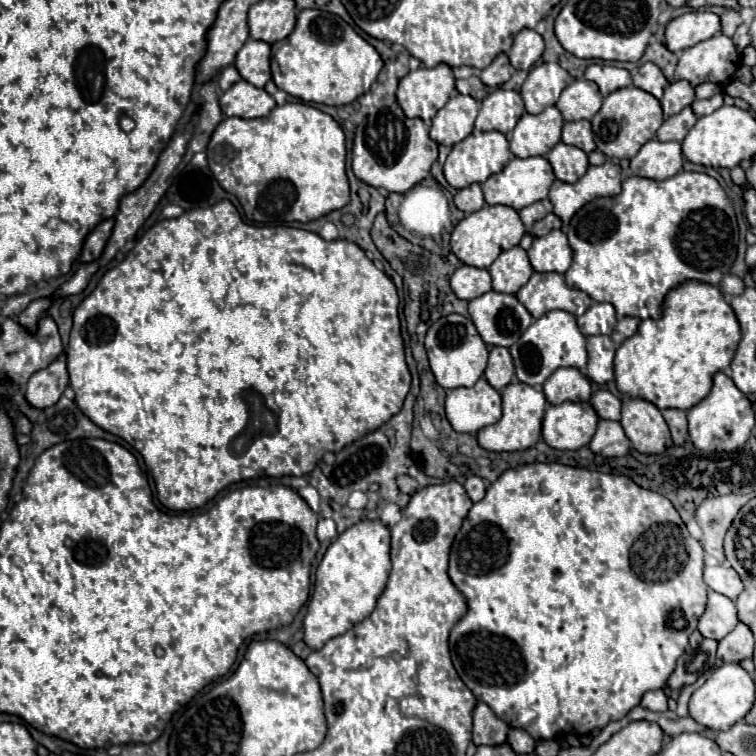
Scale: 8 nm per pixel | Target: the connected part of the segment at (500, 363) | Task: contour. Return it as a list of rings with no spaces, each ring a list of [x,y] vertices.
[[[503,346],[491,348],[491,352],[489,352],[489,364],[485,368],[487,382],[493,388],[501,390],[501,388],[505,388],[511,382],[513,374],[515,374],[515,366],[513,366],[513,358],[511,358],[509,350],[503,348]]]

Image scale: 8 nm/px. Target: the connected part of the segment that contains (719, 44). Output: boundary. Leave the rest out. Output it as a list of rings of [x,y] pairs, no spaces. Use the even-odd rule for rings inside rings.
[[[715,34],[713,38],[683,50],[675,70],[675,80],[689,80],[693,86],[701,82],[727,84],[739,62],[741,56],[735,50],[733,40]]]

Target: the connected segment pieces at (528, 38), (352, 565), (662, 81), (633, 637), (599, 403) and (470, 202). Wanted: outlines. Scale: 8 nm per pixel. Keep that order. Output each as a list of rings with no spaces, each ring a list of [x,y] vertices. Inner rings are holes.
[[[521,30],[509,50],[509,60],[515,68],[529,70],[543,54],[543,38],[535,30]]]
[[[361,520],[329,544],[321,564],[317,566],[311,602],[303,620],[303,640],[309,648],[319,650],[327,640],[351,630],[373,612],[391,572],[389,552],[391,530],[381,520]]]
[[[651,62],[643,64],[635,74],[633,74],[633,84],[649,94],[653,94],[655,98],[663,96],[663,88],[667,86],[667,78],[663,76],[663,72],[659,72],[659,68]]]
[[[557,462],[517,466],[503,472],[487,488],[485,498],[473,504],[455,536],[449,558],[449,576],[467,600],[467,614],[453,626],[449,636],[451,658],[459,678],[479,702],[485,702],[495,712],[495,716],[511,728],[525,730],[533,736],[533,740],[553,740],[559,734],[589,734],[595,728],[607,726],[611,720],[621,720],[641,702],[645,692],[657,690],[667,682],[679,656],[687,650],[689,636],[697,628],[697,622],[707,606],[703,548],[691,538],[679,512],[663,494],[645,490],[627,476],[591,472]]]
[[[599,390],[597,394],[593,394],[591,404],[593,404],[595,412],[599,414],[599,418],[621,420],[621,400],[617,396],[613,396],[611,392]]]
[[[471,184],[467,188],[461,188],[455,194],[455,206],[459,210],[463,210],[465,214],[481,210],[485,206],[485,198],[483,198],[483,192],[481,192],[481,186],[479,184]]]

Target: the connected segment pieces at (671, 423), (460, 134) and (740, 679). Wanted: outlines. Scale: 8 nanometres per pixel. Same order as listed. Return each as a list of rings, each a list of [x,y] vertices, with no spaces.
[[[665,408],[663,418],[671,430],[673,444],[683,444],[689,438],[689,434],[687,434],[687,412],[677,410],[677,408]]]
[[[455,94],[435,114],[431,126],[431,138],[443,146],[453,146],[473,132],[473,124],[479,112],[479,102],[471,96]]]
[[[723,664],[705,680],[703,686],[699,686],[691,694],[689,716],[695,722],[699,722],[715,732],[729,730],[735,722],[745,718],[745,714],[751,710],[753,702],[755,702],[755,684],[753,684],[751,674],[747,670],[743,670],[739,664]]]

